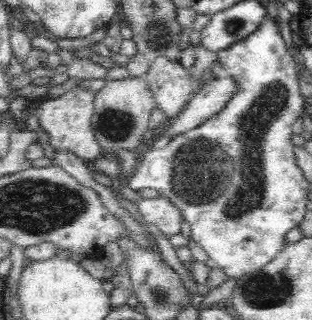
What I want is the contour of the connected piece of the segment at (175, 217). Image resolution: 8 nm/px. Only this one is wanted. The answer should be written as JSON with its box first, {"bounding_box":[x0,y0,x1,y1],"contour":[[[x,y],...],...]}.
{"bounding_box":[137,196,184,240],"contour":[[[156,196],[137,203],[140,214],[149,225],[154,225],[168,240],[182,234],[184,216],[168,199]]]}

